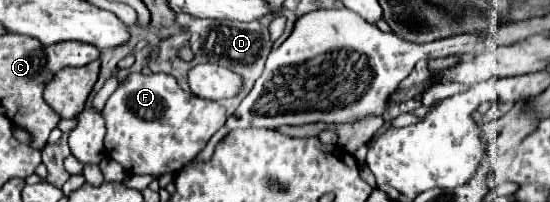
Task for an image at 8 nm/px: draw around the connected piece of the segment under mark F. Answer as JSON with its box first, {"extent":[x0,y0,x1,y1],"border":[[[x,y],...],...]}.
{"extent":[103,73,227,175],"border":[[[129,73],[115,93],[107,99],[103,109],[107,135],[105,135],[105,149],[111,159],[121,163],[127,173],[131,175],[165,175],[177,173],[185,167],[205,145],[207,141],[221,129],[227,115],[219,103],[199,99],[187,91],[183,91],[177,79],[169,73]]]}

